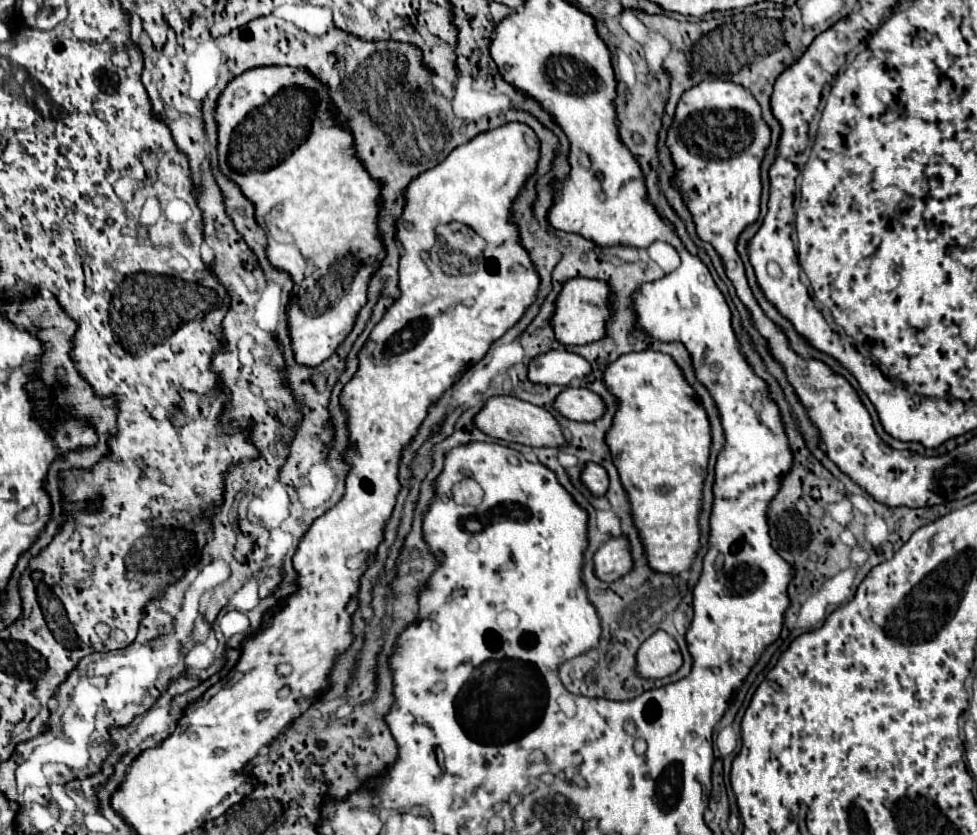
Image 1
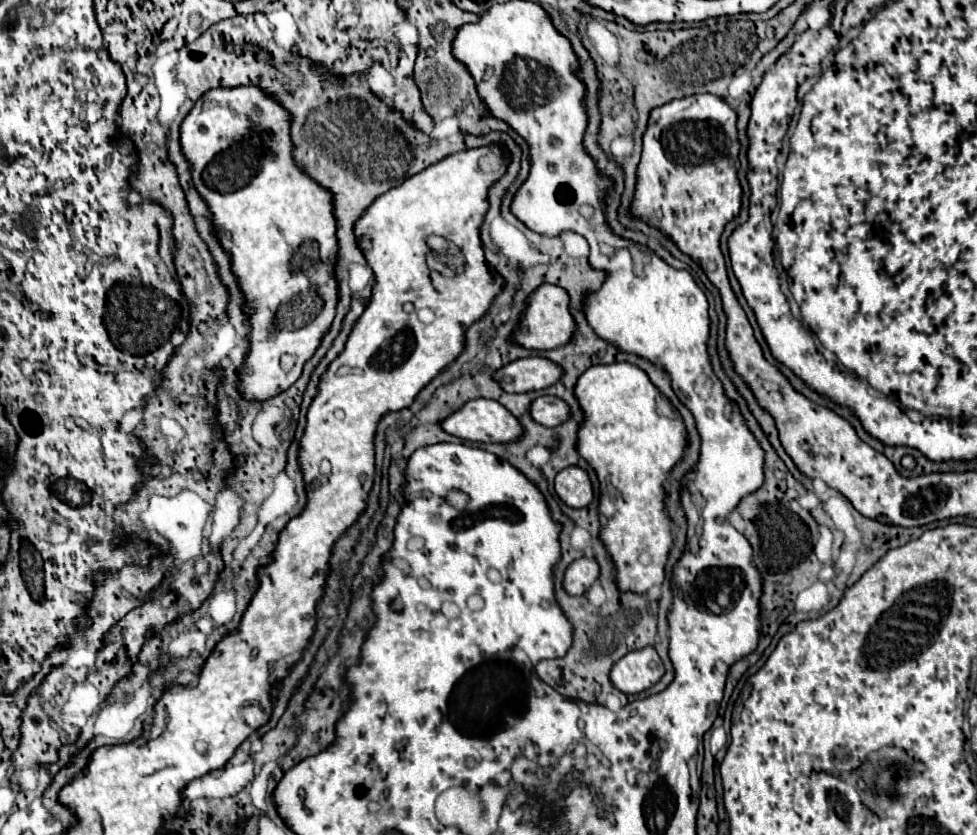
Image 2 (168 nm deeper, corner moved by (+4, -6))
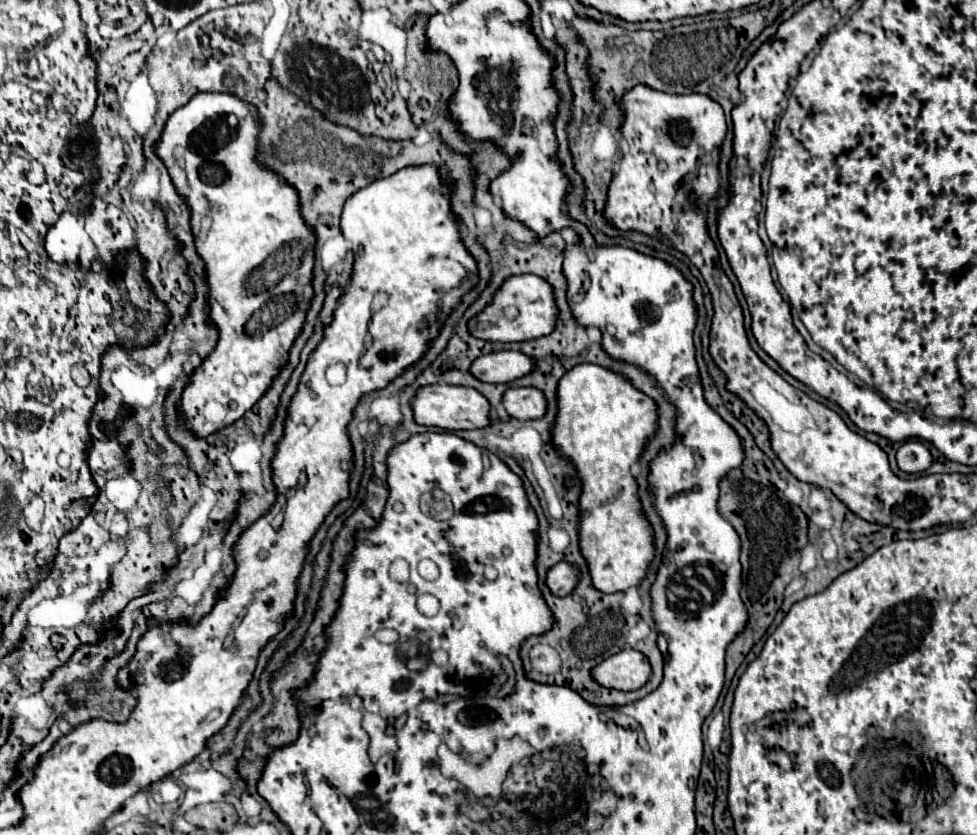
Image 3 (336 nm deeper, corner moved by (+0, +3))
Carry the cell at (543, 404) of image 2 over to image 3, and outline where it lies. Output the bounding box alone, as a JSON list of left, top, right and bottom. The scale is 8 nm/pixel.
[502,387,548,421]

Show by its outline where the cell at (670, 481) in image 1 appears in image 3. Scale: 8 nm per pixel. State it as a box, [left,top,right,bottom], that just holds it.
[556,363,658,593]

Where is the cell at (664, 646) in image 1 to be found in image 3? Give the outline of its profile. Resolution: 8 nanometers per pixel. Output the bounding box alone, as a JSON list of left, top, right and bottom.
[592,649,652,691]

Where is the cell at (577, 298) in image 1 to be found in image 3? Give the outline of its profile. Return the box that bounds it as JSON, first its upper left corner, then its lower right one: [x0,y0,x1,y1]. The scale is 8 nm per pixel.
[470,275,558,343]

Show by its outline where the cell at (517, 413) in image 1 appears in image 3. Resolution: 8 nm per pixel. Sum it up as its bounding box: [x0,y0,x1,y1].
[414,385,490,431]

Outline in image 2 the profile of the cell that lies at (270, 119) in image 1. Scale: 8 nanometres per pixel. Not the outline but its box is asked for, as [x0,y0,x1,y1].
[180,86,338,402]

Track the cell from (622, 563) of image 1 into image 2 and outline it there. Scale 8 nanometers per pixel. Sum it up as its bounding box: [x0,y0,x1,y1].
[562,556,598,596]

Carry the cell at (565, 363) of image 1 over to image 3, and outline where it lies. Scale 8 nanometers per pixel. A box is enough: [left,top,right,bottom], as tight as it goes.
[472,351,536,383]

